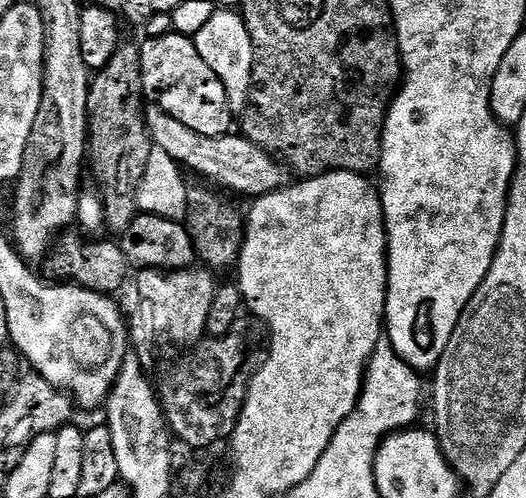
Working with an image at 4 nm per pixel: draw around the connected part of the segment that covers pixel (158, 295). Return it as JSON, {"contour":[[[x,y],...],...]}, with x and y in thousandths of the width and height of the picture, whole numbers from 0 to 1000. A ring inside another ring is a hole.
{"contour":[[[365,536],[361,540],[337,540],[331,544],[304,544],[298,540],[262,542],[264,596],[272,606],[264,612],[264,639],[253,645],[253,693],[270,727],[295,709],[297,677],[317,693],[363,693],[369,685],[388,683],[397,624],[403,622],[413,564],[407,564],[403,542],[392,536]]]}

